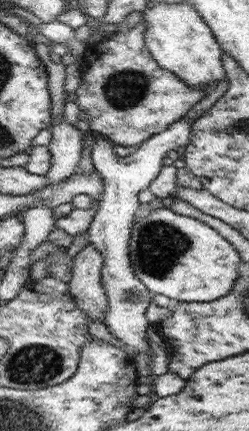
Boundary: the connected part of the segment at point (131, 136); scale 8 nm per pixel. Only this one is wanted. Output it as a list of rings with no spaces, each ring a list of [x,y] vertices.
[[[137,23],[135,27],[127,30],[121,28],[97,44],[87,45],[82,59],[78,60],[81,70],[81,83],[76,90],[79,116],[89,116],[88,124],[91,133],[102,135],[113,144],[121,146],[140,145],[153,135],[167,130],[171,123],[184,117],[197,102],[207,95],[205,87],[190,87],[173,72],[161,68],[149,53],[149,49],[145,47],[144,34],[144,23]]]

